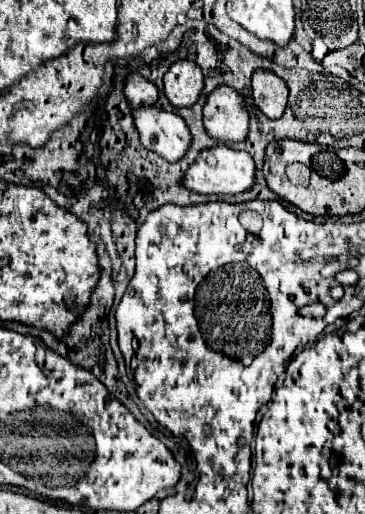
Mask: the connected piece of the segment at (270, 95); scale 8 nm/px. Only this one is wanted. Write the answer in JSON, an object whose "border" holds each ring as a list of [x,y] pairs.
{"border":[[[256,71],[252,75],[252,99],[268,119],[278,119],[286,109],[288,87],[272,71]]]}

